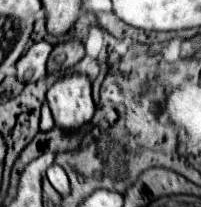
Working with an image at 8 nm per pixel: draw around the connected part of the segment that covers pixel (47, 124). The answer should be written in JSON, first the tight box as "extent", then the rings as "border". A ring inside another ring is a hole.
{"extent":[40,102,55,131],"border":[[[45,102],[41,107],[41,117],[40,117],[40,130],[41,131],[49,131],[55,126],[54,120],[52,118],[51,111]]]}

